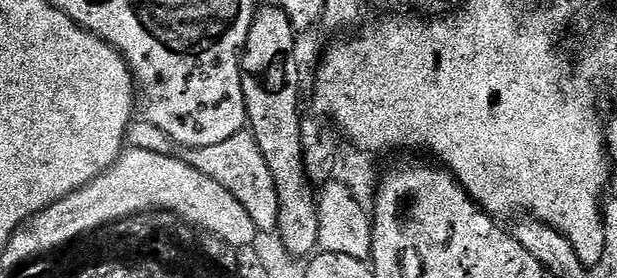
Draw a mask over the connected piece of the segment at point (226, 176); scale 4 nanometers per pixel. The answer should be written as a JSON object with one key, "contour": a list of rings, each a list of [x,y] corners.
{"contour":[[[134,119],[131,120],[126,131],[126,139],[132,149],[144,149],[146,152],[160,153],[161,155],[177,154],[179,158],[185,158],[186,163],[205,172],[218,184],[224,185],[237,200],[240,200],[260,231],[272,233],[277,230],[279,195],[276,193],[275,179],[272,177],[271,170],[268,169],[267,159],[252,131],[243,129],[240,133],[233,134],[226,141],[216,143],[216,145],[189,150],[187,147],[178,147],[172,137],[164,132],[164,129],[159,129],[146,120]]]}

